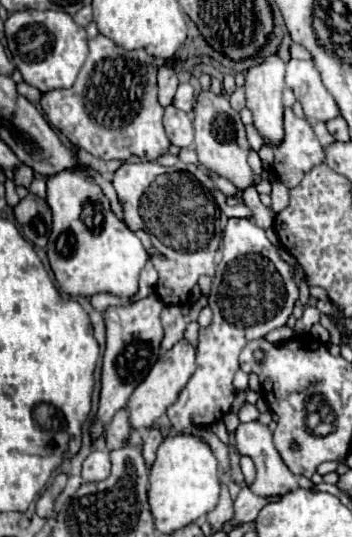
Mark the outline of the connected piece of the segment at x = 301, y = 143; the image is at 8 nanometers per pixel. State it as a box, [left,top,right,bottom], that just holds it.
[272,109,324,189]

